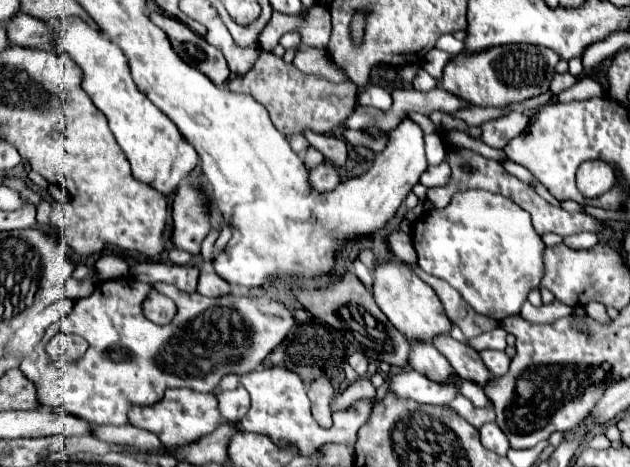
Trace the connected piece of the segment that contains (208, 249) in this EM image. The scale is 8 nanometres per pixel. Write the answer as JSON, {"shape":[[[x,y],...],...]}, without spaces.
{"shape":[[[214,226],[212,228],[212,232],[208,234],[208,238],[202,242],[202,248],[200,248],[200,256],[202,256],[202,260],[204,260],[204,264],[212,264],[214,262],[214,258],[216,258],[216,254],[214,254],[214,240],[218,238],[218,226]]]}

